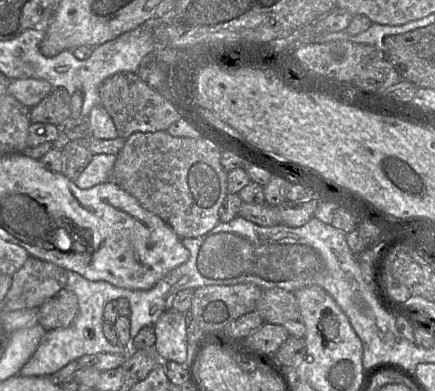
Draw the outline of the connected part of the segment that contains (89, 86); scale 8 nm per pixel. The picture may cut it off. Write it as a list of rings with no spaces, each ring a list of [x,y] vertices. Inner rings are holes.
[[[161,18],[150,19],[135,29],[127,31],[117,38],[96,46],[90,57],[86,60],[77,59],[69,50],[64,50],[53,57],[45,57],[40,49],[36,49],[36,56],[21,56],[21,60],[31,63],[32,71],[36,75],[26,75],[24,78],[34,78],[46,80],[54,87],[64,87],[71,96],[75,91],[81,91],[83,95],[83,105],[80,116],[88,116],[92,107],[100,104],[99,86],[110,76],[118,72],[136,73],[145,57],[153,52],[157,46],[162,46],[154,39],[154,28],[161,22]]]

